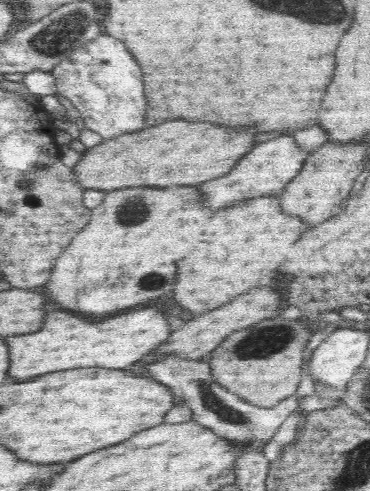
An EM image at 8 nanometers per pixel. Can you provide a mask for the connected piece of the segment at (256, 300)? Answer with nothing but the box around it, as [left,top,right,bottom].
[134,287,281,374]

